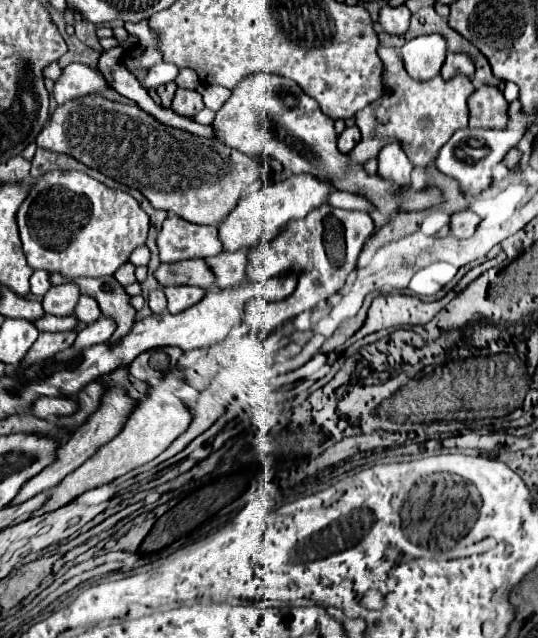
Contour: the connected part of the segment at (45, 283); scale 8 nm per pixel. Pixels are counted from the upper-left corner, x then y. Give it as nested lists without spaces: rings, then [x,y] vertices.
[[[35,270],[30,278],[30,291],[36,296],[43,296],[51,287],[45,270]]]

